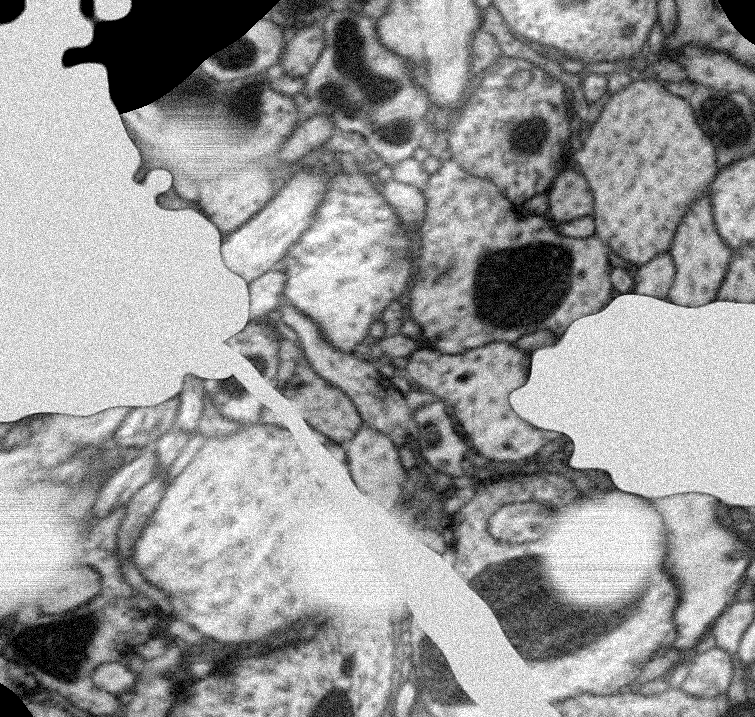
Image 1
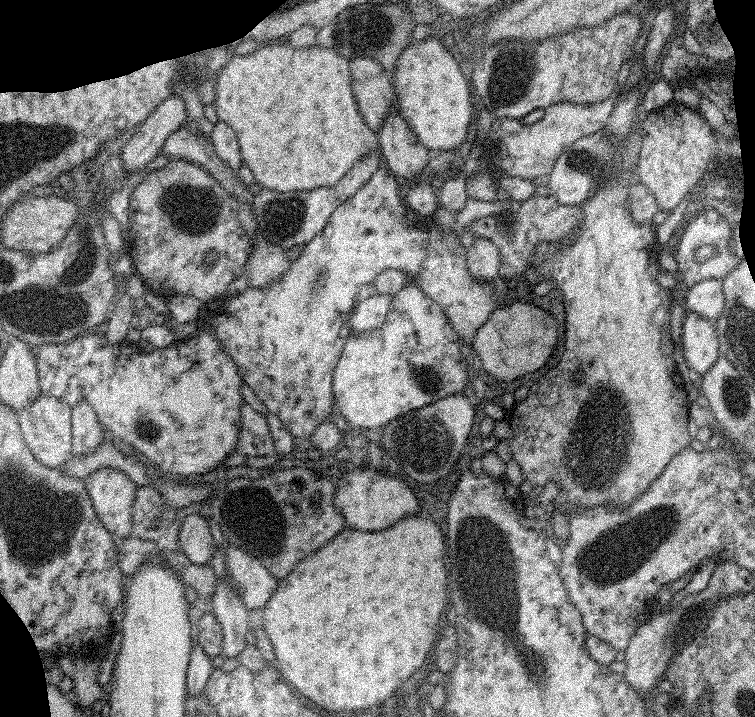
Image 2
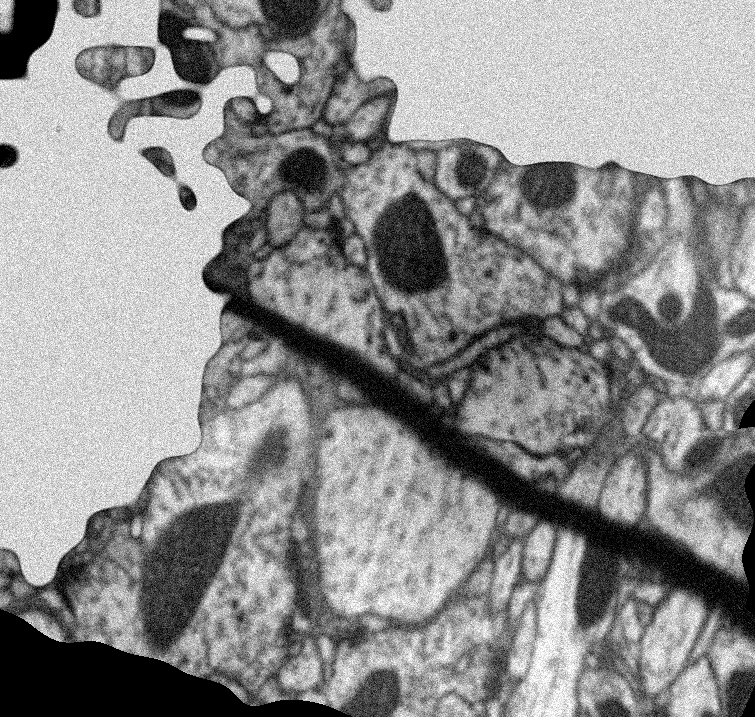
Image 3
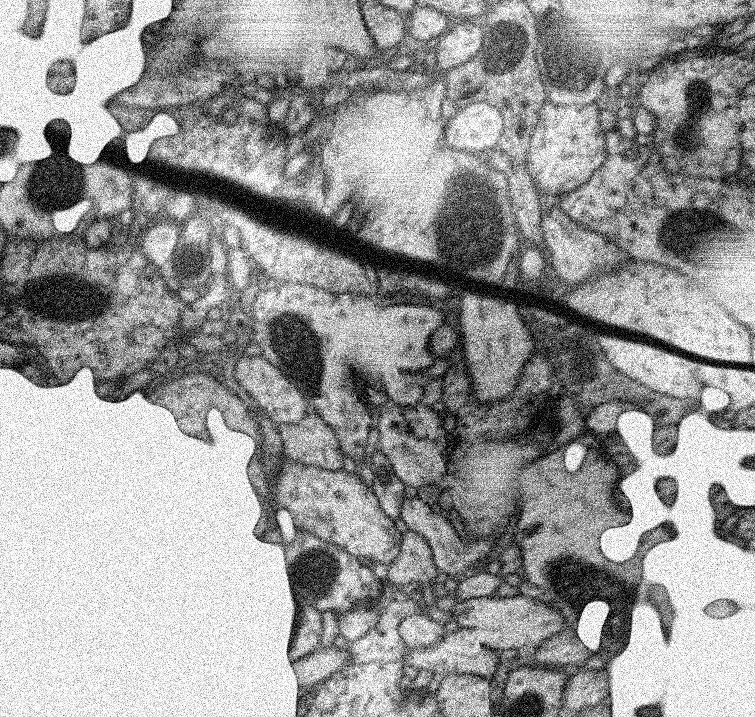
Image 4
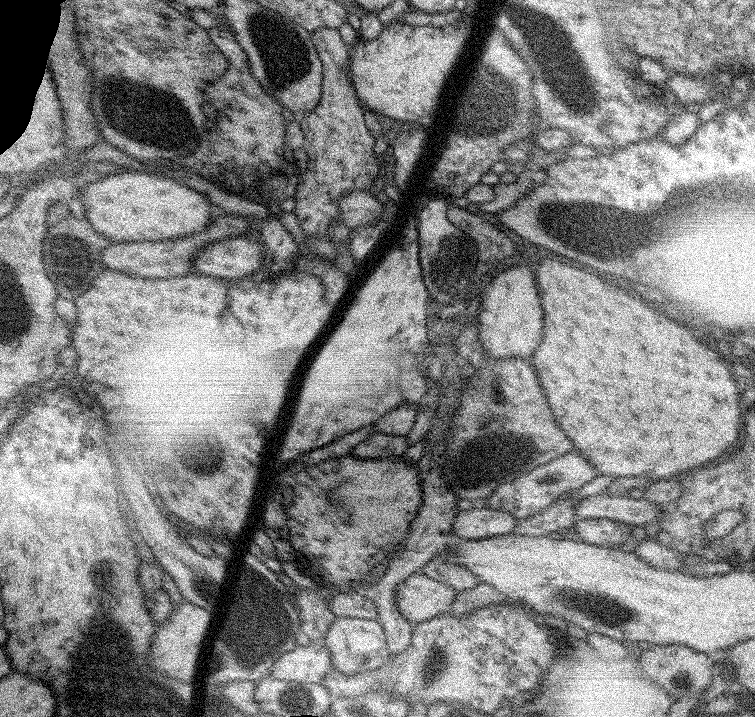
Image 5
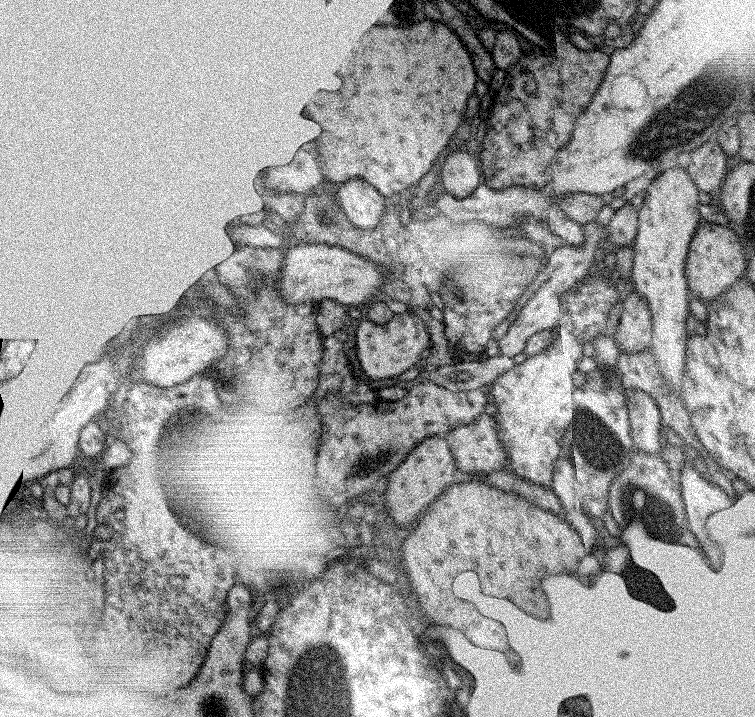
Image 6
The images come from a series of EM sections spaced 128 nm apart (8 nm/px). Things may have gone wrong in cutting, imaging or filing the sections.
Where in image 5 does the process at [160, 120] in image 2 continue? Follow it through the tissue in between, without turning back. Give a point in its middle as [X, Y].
[237, 611]

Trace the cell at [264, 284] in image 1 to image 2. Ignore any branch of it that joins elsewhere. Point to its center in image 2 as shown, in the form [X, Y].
[196, 541]

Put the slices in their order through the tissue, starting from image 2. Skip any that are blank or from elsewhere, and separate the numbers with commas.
2, 5, 3, 1, 6, 4

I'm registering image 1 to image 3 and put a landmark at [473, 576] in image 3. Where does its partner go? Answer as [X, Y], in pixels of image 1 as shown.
[159, 496]

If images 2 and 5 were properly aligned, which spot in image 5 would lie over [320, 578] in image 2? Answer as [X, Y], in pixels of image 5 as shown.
[581, 407]

